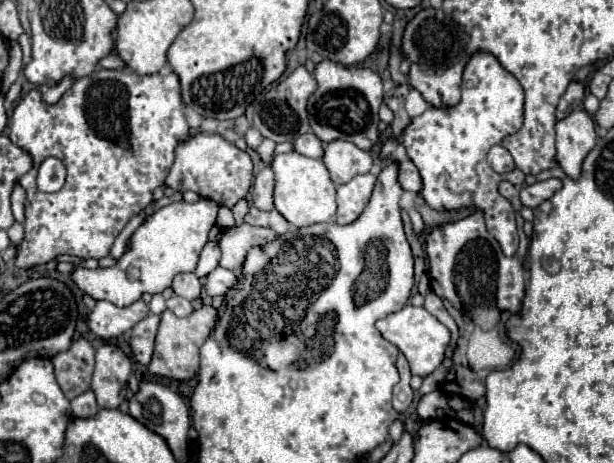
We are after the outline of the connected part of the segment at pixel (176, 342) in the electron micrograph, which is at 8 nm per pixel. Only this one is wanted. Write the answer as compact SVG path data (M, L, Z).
M202 305L192 315L182 317L182 319L166 309L162 313L162 321L156 335L154 357L148 365L150 373L162 375L168 379L180 379L180 381L192 379L198 373L198 349L206 341L206 337L212 333L214 325L216 325L216 309L210 305Z

